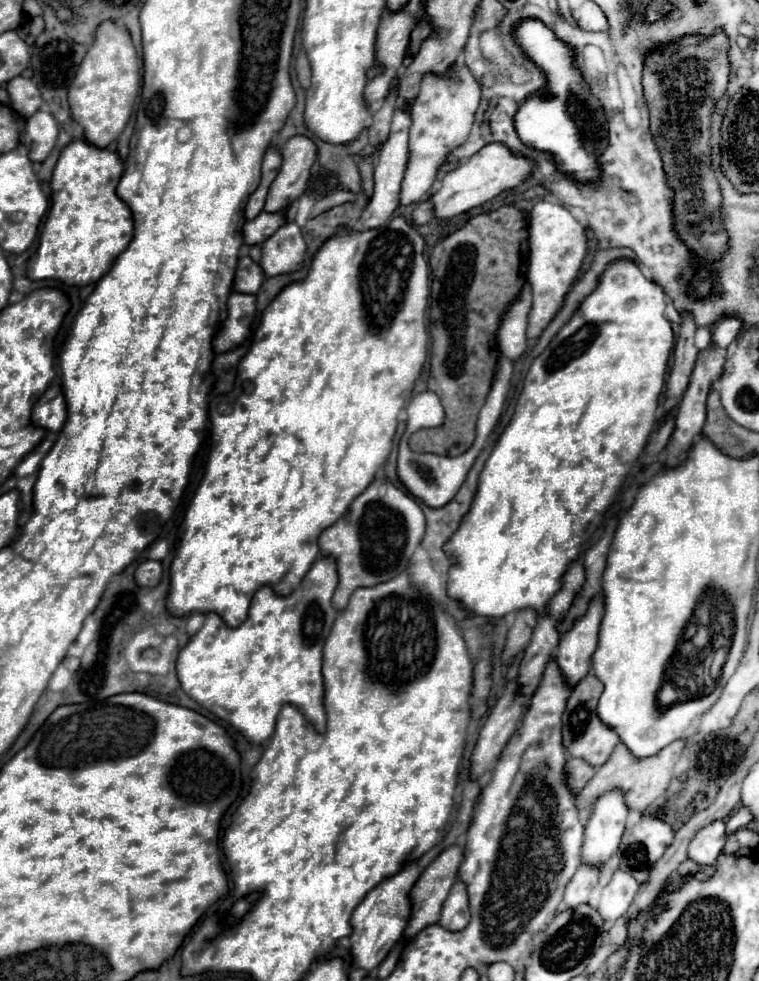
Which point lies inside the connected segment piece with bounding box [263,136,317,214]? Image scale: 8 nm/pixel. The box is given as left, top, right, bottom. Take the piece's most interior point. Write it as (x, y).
(298, 154)

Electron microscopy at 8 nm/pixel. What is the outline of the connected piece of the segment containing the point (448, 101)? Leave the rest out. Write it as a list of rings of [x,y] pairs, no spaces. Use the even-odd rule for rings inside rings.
[[[463,66],[459,72],[453,68],[445,76],[427,74],[421,82],[421,92],[411,106],[411,130],[409,130],[409,164],[401,184],[401,206],[421,202],[437,180],[439,166],[447,156],[459,148],[473,126],[473,116],[481,100],[481,86],[473,74]]]

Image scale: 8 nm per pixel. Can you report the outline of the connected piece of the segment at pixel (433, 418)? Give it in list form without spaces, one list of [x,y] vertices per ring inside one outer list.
[[[431,390],[415,394],[409,400],[407,414],[409,414],[409,418],[407,418],[407,430],[405,430],[403,438],[409,438],[413,432],[417,432],[421,428],[437,428],[445,420],[445,412],[443,412],[441,400]]]

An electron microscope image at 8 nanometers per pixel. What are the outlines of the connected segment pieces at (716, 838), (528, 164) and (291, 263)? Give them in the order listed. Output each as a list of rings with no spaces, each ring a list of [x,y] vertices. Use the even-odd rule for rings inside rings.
[[[711,822],[709,826],[701,828],[697,836],[691,840],[689,858],[695,860],[699,866],[711,866],[717,862],[717,856],[721,854],[725,840],[725,822]]]
[[[487,144],[477,154],[461,162],[455,170],[445,174],[445,178],[439,182],[439,190],[433,190],[429,196],[429,202],[433,206],[433,216],[441,222],[451,220],[475,206],[481,206],[501,194],[503,190],[519,186],[525,178],[529,178],[529,168],[533,168],[533,162],[521,156],[513,156],[509,148],[503,144]]]
[[[295,222],[283,224],[271,238],[267,238],[261,246],[261,268],[263,274],[279,276],[297,272],[303,268],[305,258],[305,240],[301,236],[301,230]]]

